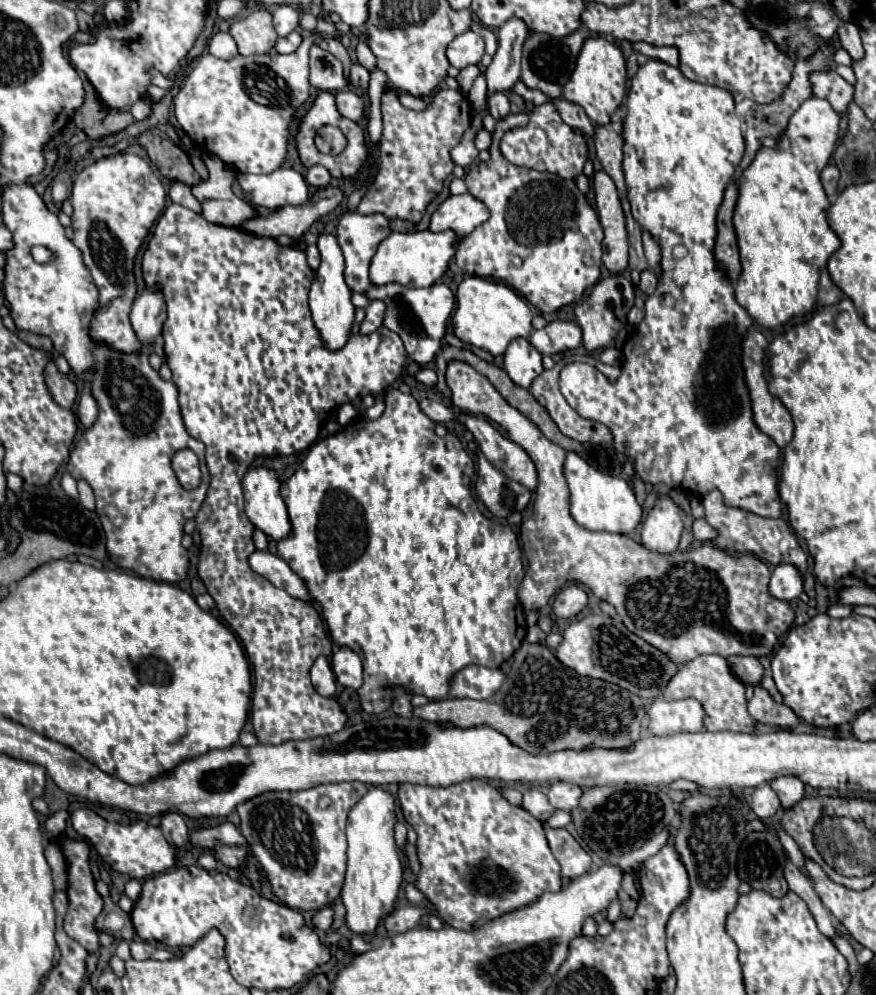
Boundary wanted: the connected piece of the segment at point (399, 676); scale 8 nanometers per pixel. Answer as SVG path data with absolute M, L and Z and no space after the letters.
M398 389L386 391L386 411L378 419L356 417L352 423L342 427L336 435L330 435L322 441L316 441L298 471L280 487L280 495L288 507L292 521L292 535L278 543L280 557L306 581L308 591L320 603L330 635L338 645L350 647L356 643L362 653L364 677L366 669L370 675L380 675L386 687L406 689L410 693L422 693L428 699L446 699L450 677L468 667L500 667L522 643L526 637L524 611L518 601L518 585L524 579L524 567L520 559L520 547L514 531L506 525L498 525L486 519L474 501L471 483L475 479L474 461L453 433L438 437L434 433L434 423L422 413L418 401L412 395L404 395Z

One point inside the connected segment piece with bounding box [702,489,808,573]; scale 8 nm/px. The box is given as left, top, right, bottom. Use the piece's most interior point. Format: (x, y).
(772, 540)

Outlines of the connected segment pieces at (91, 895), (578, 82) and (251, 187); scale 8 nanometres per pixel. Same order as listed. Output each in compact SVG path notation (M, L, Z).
M66 835L58 837L60 841L60 851L68 863L66 867L66 875L68 875L68 913L64 917L64 931L78 941L86 951L94 953L98 951L98 931L94 927L96 917L102 911L102 897L98 895L96 887L94 887L94 877L90 871L90 845L84 839L70 839Z
M590 35L584 41L584 47L580 49L580 55L576 59L576 69L570 75L570 81L564 85L564 99L578 103L584 107L586 115L596 125L604 125L610 121L612 111L618 109L618 105L624 101L626 95L626 63L622 51L610 43L602 35Z
M280 167L270 175L238 175L238 183L242 185L248 201L266 209L302 205L308 201L308 183L290 167Z

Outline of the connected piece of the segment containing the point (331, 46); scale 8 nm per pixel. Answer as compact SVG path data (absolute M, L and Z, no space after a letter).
M324 37L324 39L318 39L318 45L320 45L320 47L324 47L326 51L330 51L332 55L336 55L336 59L340 59L340 63L344 65L346 79L348 79L348 71L350 71L350 57L348 57L346 49L342 47L342 43L340 43L336 37Z

